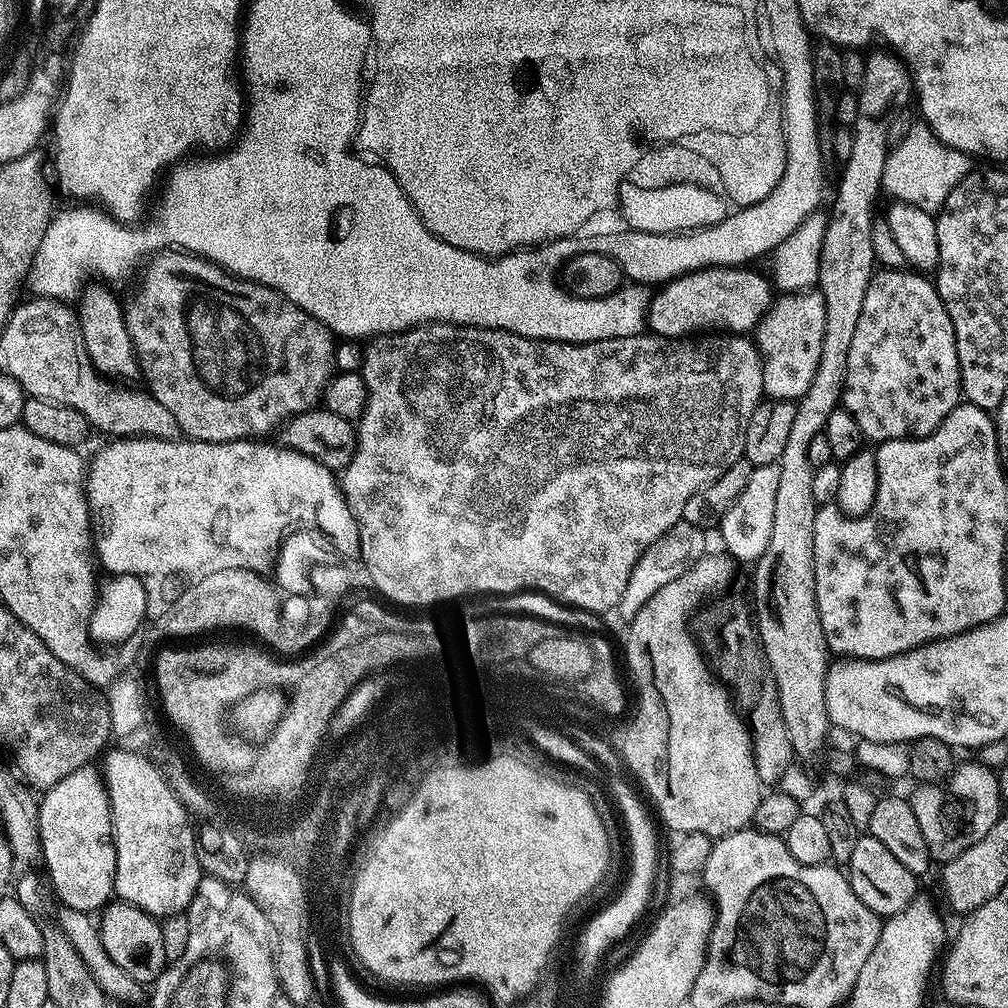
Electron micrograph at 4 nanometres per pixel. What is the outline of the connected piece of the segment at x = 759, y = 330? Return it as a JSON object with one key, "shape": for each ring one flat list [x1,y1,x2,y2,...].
{"shape":[[818,290,781,295,756,325,754,343,764,358,764,391,771,399,795,402,810,390,822,358,825,330,826,302]]}

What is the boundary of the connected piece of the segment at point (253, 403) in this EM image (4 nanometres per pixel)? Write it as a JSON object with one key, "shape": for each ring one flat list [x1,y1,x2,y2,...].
{"shape":[[168,250,163,253,161,260,156,260,152,264,152,270,148,282,144,286,144,293,140,296,140,305,136,312,129,311,126,319,128,321,128,333,136,347,136,359,140,362,142,380,145,380,147,391,170,414,174,414,174,419,178,421,181,433,185,437,201,440,202,442,230,442,231,440,247,440,249,438,264,438,271,428,279,429,281,425,292,419,299,412,309,411,321,403,324,387,334,375,334,365,336,363,337,341,334,339,331,330,318,322,310,314,306,314,298,306,294,306,280,292,275,292,273,288,267,288,261,284,255,284,249,280,242,280,235,276,229,276,223,268,209,264,199,257,185,254,179,250]]}

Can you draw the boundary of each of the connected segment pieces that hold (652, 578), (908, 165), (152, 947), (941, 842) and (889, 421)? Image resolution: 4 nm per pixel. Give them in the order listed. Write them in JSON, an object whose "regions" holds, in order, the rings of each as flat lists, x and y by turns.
{"regions":[[[682,519,643,552,642,558,635,563,634,570,631,571,630,579,616,607,617,614,620,614,624,622,631,622,635,614,638,614,642,606,658,590,672,582,676,577,680,577,689,566,707,555,706,536,708,534,705,529]],[[916,122,913,123,910,134,888,153,886,170,882,174,883,191,887,195,889,192,889,197,892,200,901,200,910,206,918,206,918,210,926,210,936,214,939,213,940,207,946,202,950,190,954,190,954,186,958,186,958,182,962,182,962,178,968,171,970,171,970,157,965,152,958,152,953,148,948,148,940,143,940,140,929,131,927,124]],[[121,900,105,905,100,915,102,918,98,920,98,927,108,956,139,985,151,985,168,964,159,921,133,904]],[[982,762,975,763,961,763,943,786,920,784,910,793,914,815,918,818,922,838,926,838,926,850,930,850,933,861,947,862,958,858,962,850,970,850,974,842,986,838,990,826,1001,818,997,773]],[[880,270,873,275,871,282,866,286,866,298,862,302,862,315,858,318,858,327,854,330,854,339,850,342,850,354,846,358,842,406,852,415,854,422,858,422,862,434,869,441,911,440,917,436,928,436,956,409,956,405,961,403,960,367,958,366,954,326,950,322,950,314,946,314,946,306,942,306,942,298,938,294,935,283,929,277,927,280,924,276,927,275,916,270]]]}

